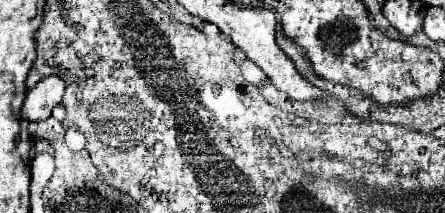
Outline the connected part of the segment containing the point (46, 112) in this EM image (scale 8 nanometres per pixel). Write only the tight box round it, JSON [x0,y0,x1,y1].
[22,76,64,122]

